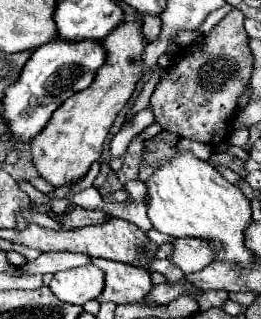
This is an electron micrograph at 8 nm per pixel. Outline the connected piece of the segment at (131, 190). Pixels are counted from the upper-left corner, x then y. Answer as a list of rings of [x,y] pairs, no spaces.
[[[128,181],[124,185],[124,191],[128,191],[126,201],[142,201],[142,203],[146,203],[146,189],[144,189],[142,181]]]

